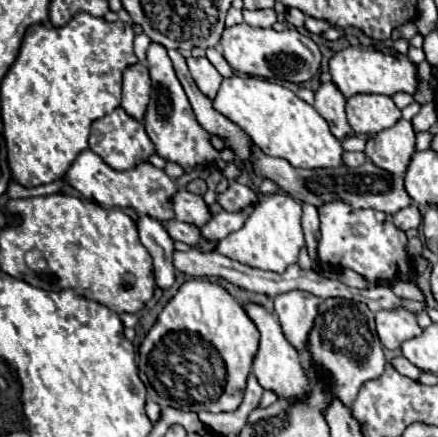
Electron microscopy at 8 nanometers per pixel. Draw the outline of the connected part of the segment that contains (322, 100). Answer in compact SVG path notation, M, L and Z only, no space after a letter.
M323 82L315 92L315 110L329 122L333 136L339 140L351 134L351 126L345 118L345 96L333 82Z

